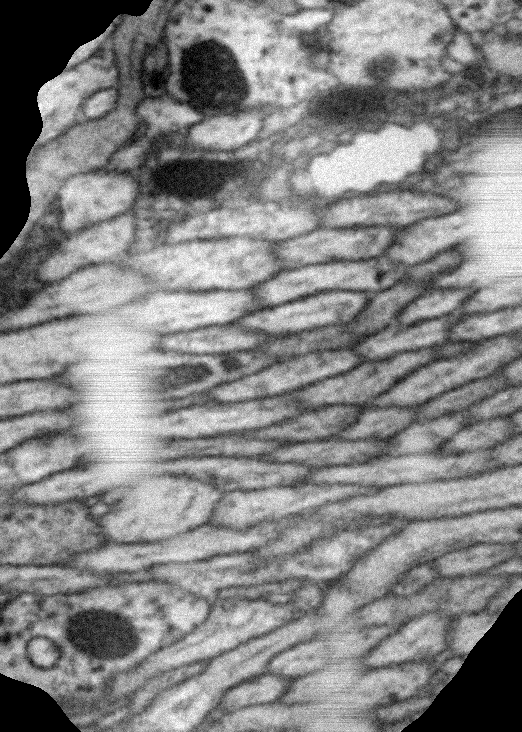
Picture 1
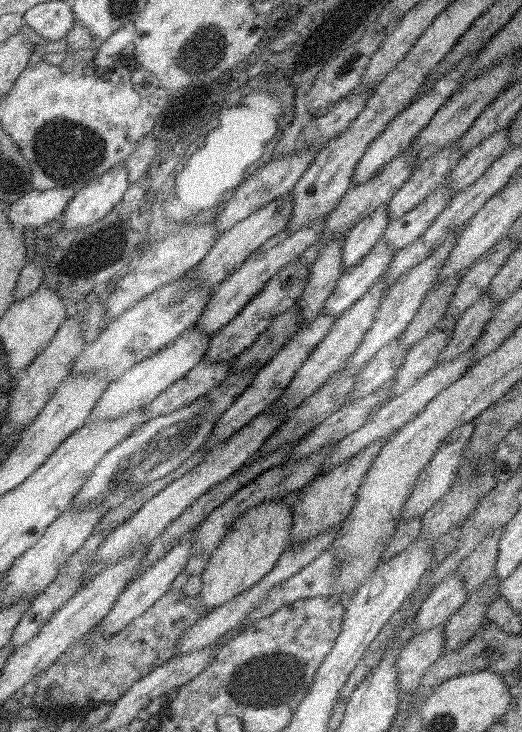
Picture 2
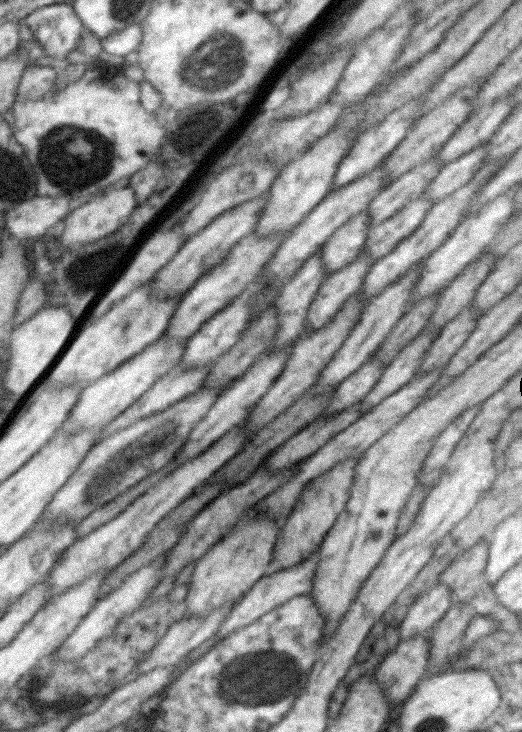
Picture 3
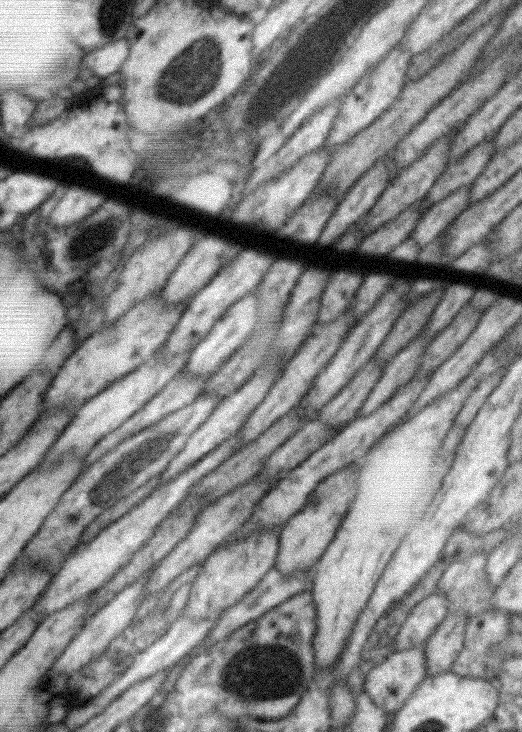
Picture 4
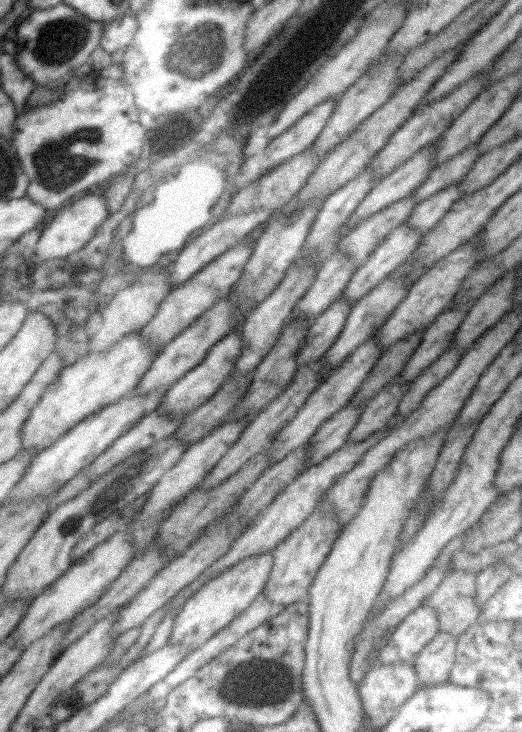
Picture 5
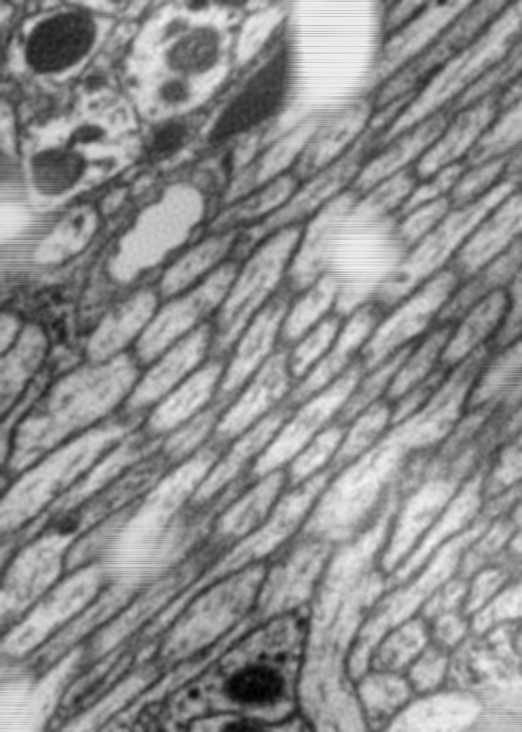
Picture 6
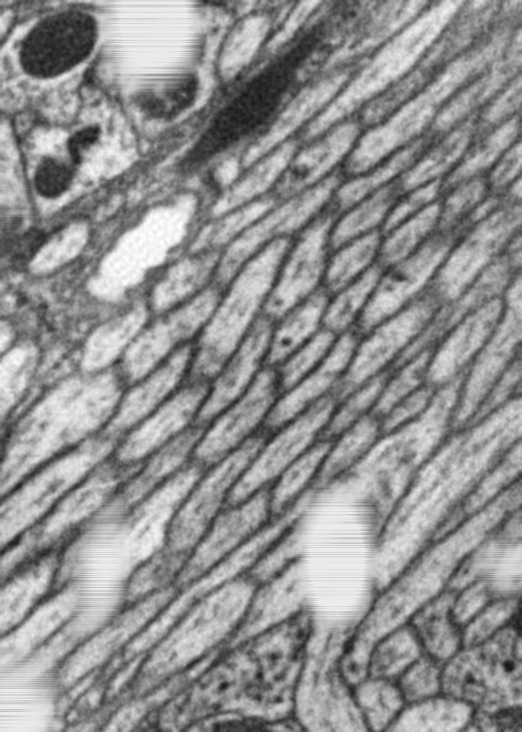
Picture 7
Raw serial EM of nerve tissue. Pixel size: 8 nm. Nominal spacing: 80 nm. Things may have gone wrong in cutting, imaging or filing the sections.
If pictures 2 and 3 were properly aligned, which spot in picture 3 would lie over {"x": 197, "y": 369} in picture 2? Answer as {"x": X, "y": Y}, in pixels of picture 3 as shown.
{"x": 185, "y": 359}

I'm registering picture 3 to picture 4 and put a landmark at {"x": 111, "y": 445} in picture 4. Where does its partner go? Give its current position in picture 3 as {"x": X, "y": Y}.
{"x": 99, "y": 448}

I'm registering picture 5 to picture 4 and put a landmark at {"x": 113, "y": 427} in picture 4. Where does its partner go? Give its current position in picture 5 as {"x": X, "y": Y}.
{"x": 110, "y": 437}

